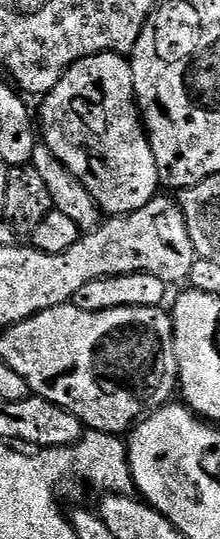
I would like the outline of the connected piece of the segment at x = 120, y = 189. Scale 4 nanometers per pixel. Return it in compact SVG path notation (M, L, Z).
M104 52L98 56L88 56L75 62L59 78L59 82L40 101L39 132L43 142L87 186L102 213L110 217L125 216L129 212L147 206L158 195L159 181L155 154L149 145L149 137L137 107L137 97L133 94L133 75L129 60L116 52Z

